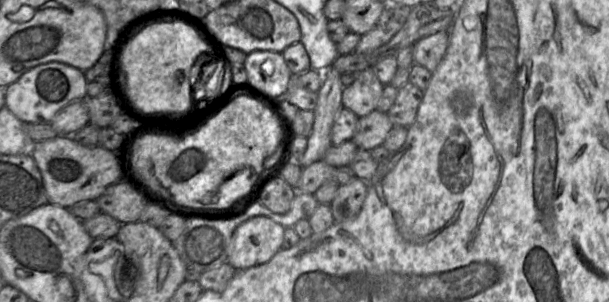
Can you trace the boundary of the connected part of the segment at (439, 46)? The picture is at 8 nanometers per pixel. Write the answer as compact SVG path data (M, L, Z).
M443 30L418 40L413 45L414 63L433 73L445 56L449 38L449 30Z

